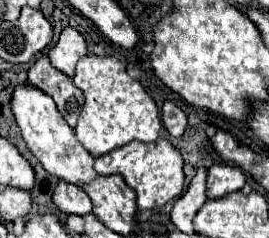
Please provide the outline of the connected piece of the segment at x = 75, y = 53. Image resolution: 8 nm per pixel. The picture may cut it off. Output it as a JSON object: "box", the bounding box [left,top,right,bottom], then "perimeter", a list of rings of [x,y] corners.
{"box":[49,27,87,77],"perimeter":[[[67,27],[67,29],[63,29],[59,43],[49,51],[49,61],[53,67],[57,67],[65,75],[73,77],[75,65],[83,55],[87,55],[85,39],[81,37],[81,33],[77,29]]]}

